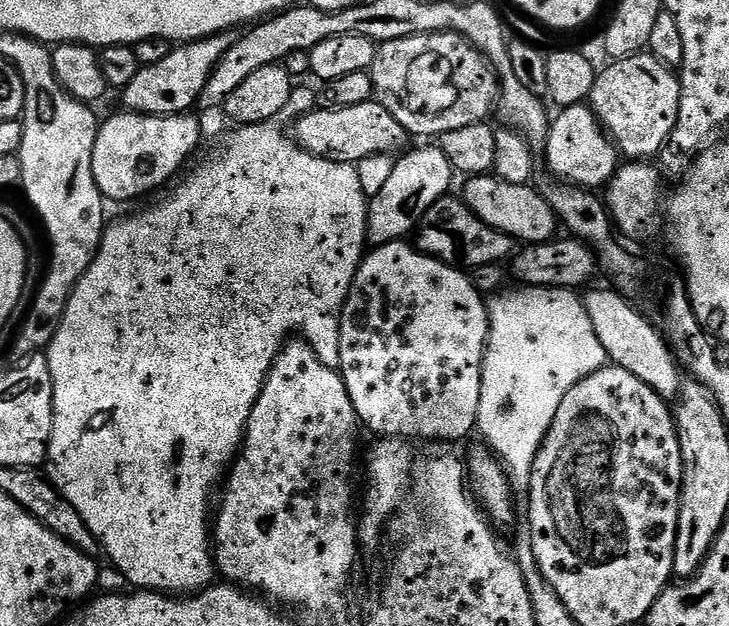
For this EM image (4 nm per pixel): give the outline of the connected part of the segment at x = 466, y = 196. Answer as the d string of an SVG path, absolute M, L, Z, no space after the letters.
M495 174L474 176L467 183L462 193L464 203L473 214L482 218L482 222L486 222L494 230L525 245L541 244L557 235L556 212L535 187L528 184L506 184Z

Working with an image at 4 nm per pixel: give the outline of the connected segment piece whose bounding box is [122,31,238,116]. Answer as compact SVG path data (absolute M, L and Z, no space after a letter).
M235 31L219 32L210 38L191 40L188 44L173 47L173 52L166 53L153 64L145 63L138 74L134 74L134 82L122 89L123 107L147 116L179 116L192 110L192 107L195 109L202 90L206 90L206 82L210 82L210 74L237 38Z

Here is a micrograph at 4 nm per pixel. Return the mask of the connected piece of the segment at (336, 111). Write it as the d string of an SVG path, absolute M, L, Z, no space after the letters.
M375 98L362 102L358 106L328 108L317 107L315 110L307 112L305 116L300 117L294 125L296 143L310 154L314 154L323 160L357 165L362 158L370 158L374 154L399 153L405 147L403 144L410 140L410 133L398 122L398 118L394 118L394 114L390 114L390 110L386 110L386 106L382 106Z

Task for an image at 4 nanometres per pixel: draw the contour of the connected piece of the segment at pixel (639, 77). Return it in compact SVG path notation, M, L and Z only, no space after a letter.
M647 50L612 60L609 65L609 68L599 69L592 87L592 111L610 133L610 139L621 157L632 162L652 158L648 156L659 157L678 122L679 75Z

